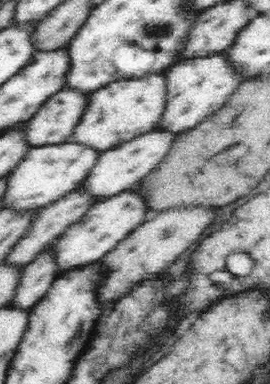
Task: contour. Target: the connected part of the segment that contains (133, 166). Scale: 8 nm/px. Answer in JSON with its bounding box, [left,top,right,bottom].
[81,127,176,201]

